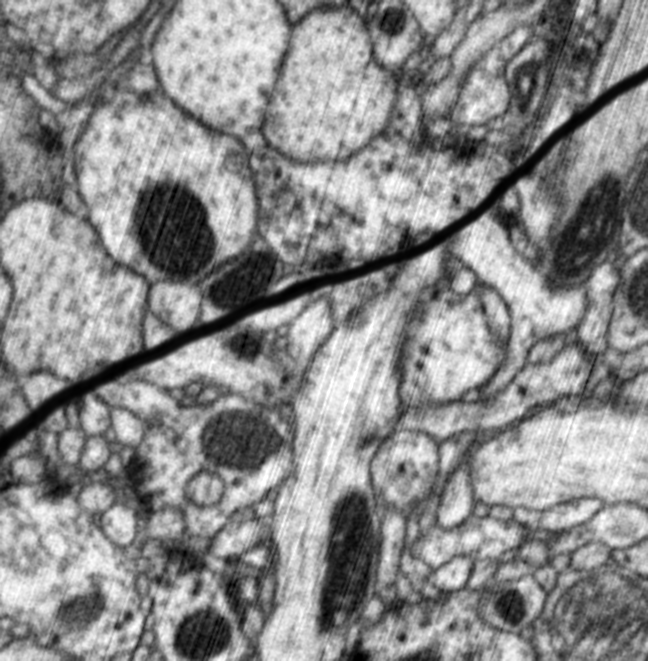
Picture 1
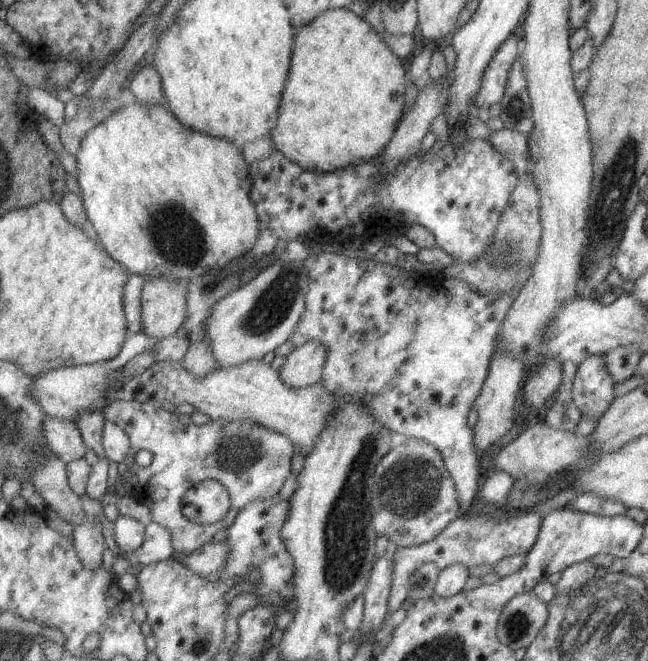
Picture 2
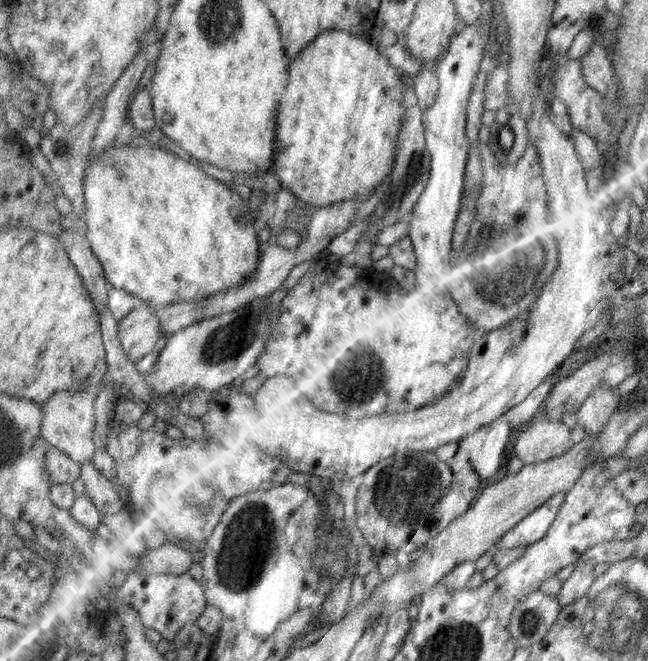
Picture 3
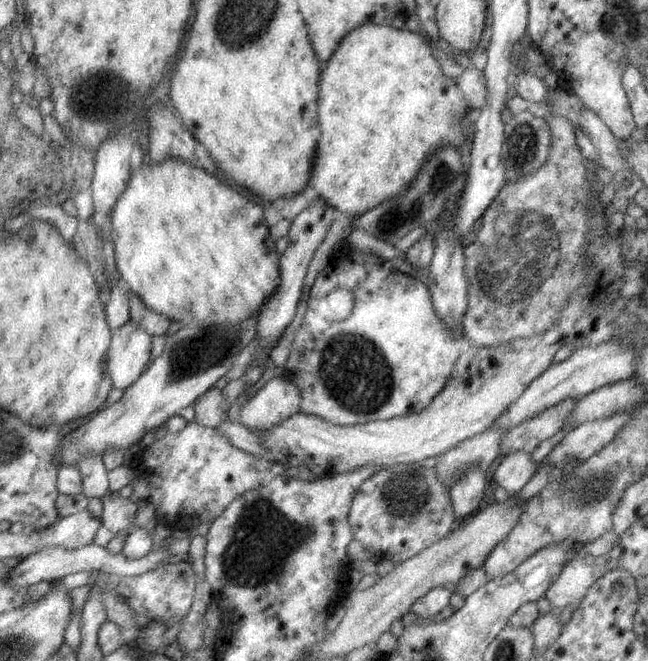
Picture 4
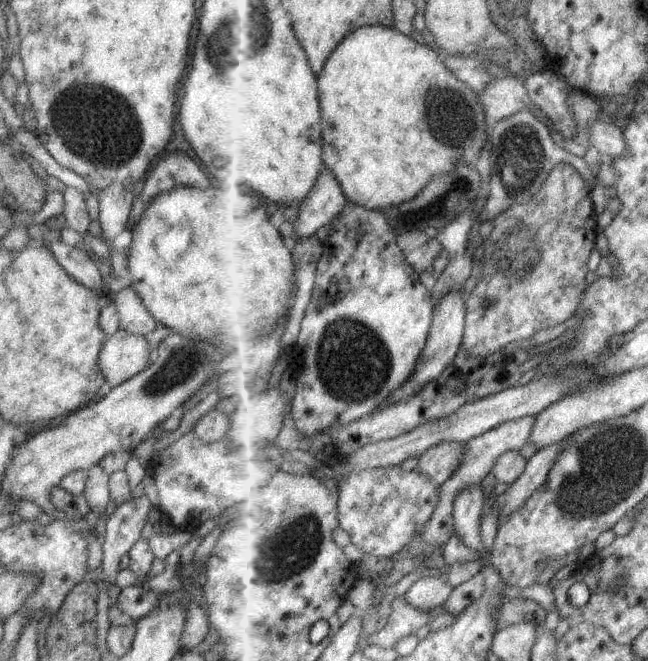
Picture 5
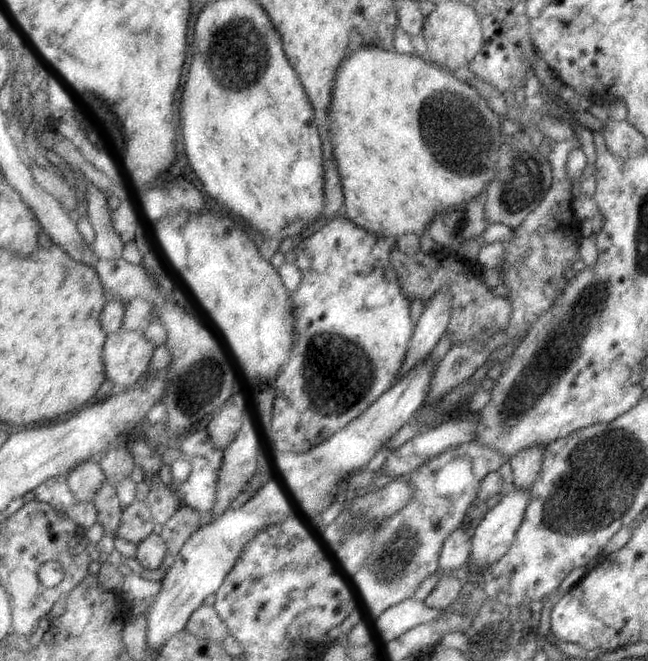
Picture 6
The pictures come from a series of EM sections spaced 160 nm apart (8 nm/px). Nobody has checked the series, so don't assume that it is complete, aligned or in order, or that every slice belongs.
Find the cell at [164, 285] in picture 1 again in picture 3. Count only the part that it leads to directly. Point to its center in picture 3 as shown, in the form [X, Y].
[139, 332]

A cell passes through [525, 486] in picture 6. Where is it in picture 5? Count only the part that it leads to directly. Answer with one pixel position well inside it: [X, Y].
[625, 392]

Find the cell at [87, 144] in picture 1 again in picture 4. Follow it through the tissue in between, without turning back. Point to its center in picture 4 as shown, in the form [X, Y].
[192, 250]

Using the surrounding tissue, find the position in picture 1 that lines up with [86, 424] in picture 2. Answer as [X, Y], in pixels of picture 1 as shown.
[76, 406]

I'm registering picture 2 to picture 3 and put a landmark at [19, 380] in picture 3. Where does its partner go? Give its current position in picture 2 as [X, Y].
[32, 368]

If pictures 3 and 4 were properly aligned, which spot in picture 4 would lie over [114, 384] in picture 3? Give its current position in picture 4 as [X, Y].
[127, 387]

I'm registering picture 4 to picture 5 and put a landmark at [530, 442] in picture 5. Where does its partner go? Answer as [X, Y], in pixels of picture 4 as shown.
[524, 456]

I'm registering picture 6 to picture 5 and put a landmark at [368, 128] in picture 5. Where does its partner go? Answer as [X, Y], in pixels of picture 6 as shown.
[360, 140]

